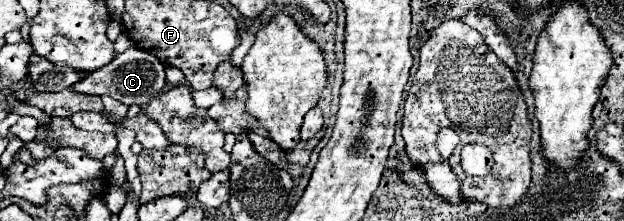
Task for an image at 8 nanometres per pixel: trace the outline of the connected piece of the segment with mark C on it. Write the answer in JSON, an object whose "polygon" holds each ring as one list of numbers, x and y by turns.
{"polygon":[[132,44,126,52,118,54,108,66,102,66,100,70,90,72,80,84,74,84,72,88,76,92,88,92,88,94,98,94,98,96,108,94,126,106,132,106,132,104,144,106,156,94,160,94,164,90,164,82,166,82,164,64,156,56,152,56,152,52]]}

